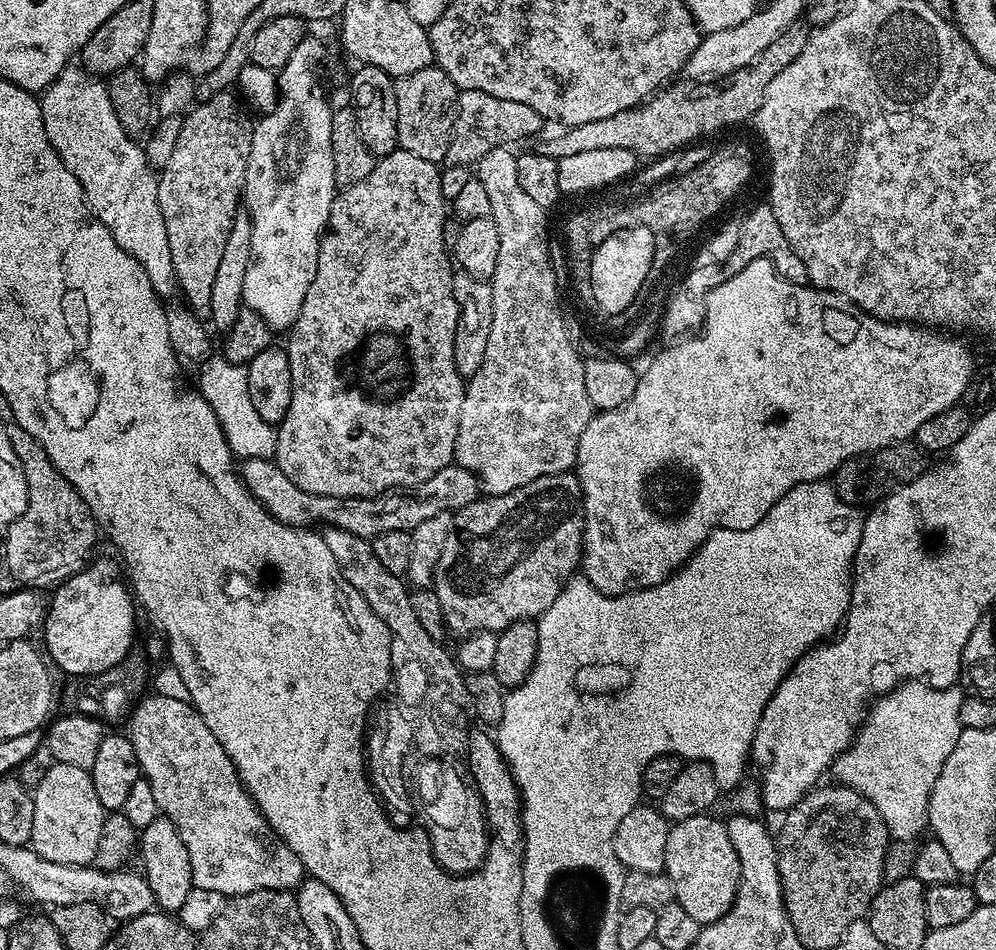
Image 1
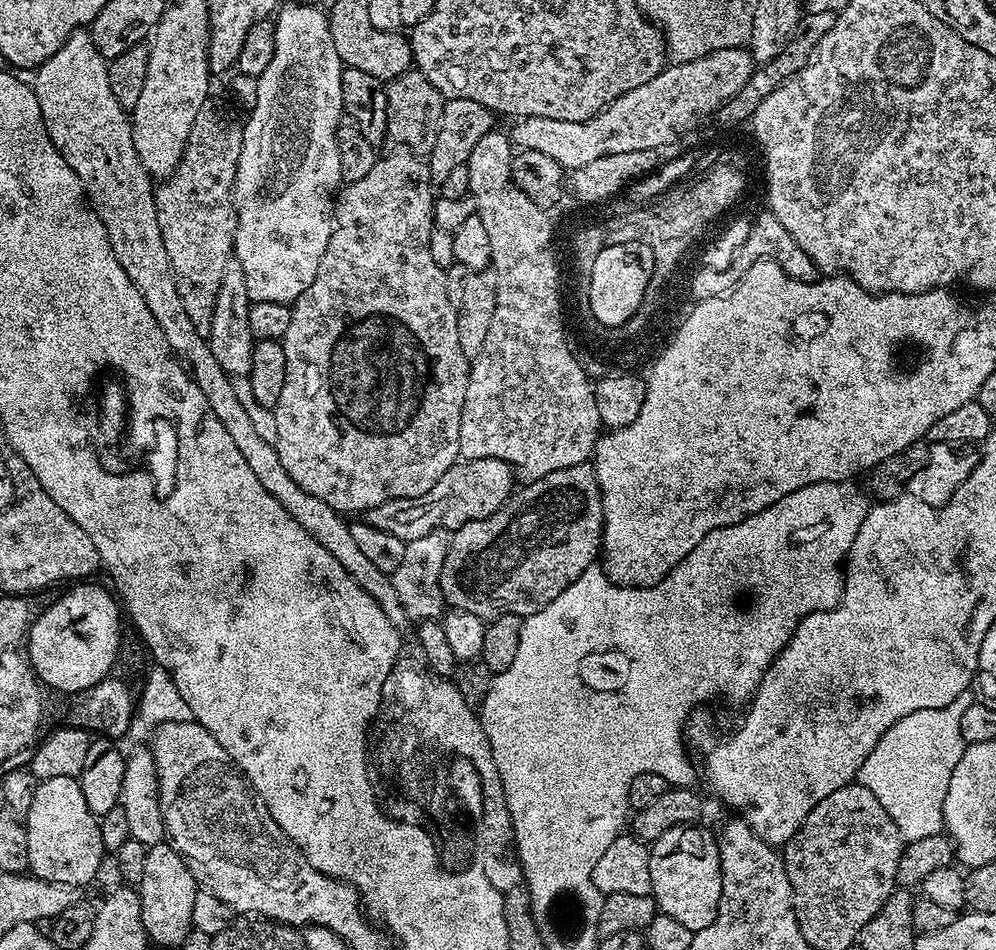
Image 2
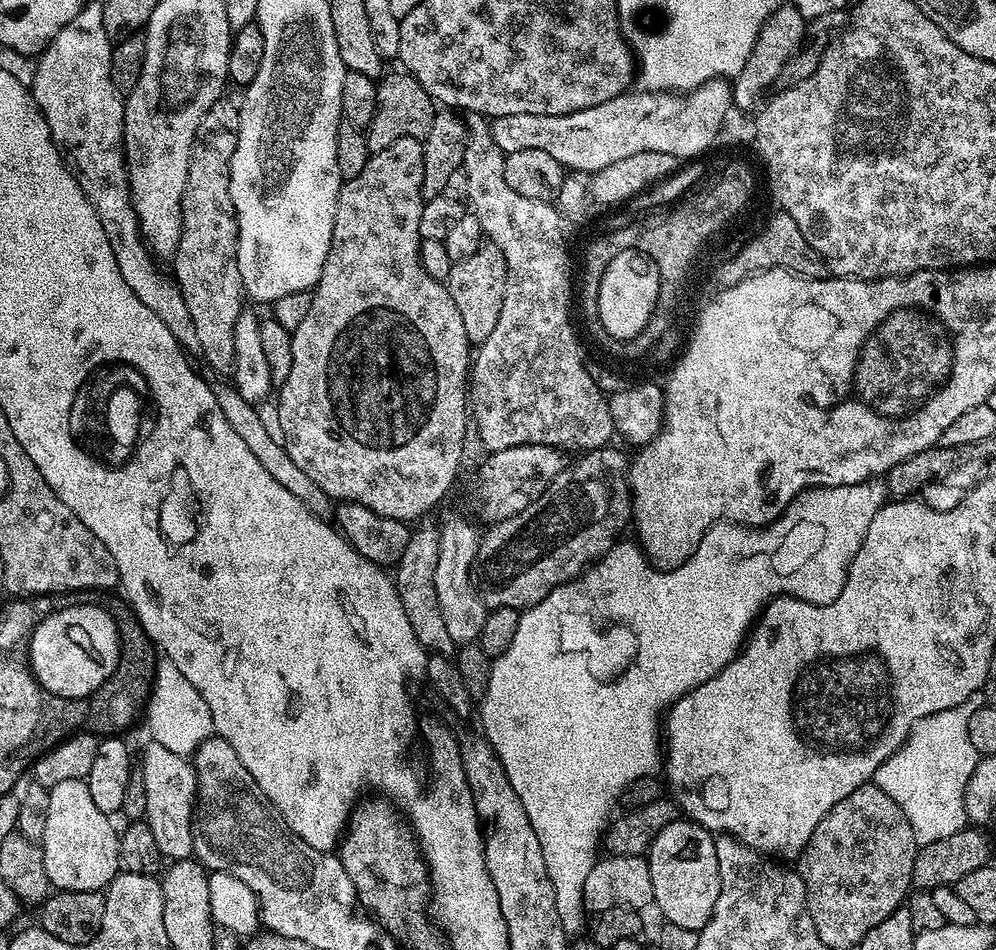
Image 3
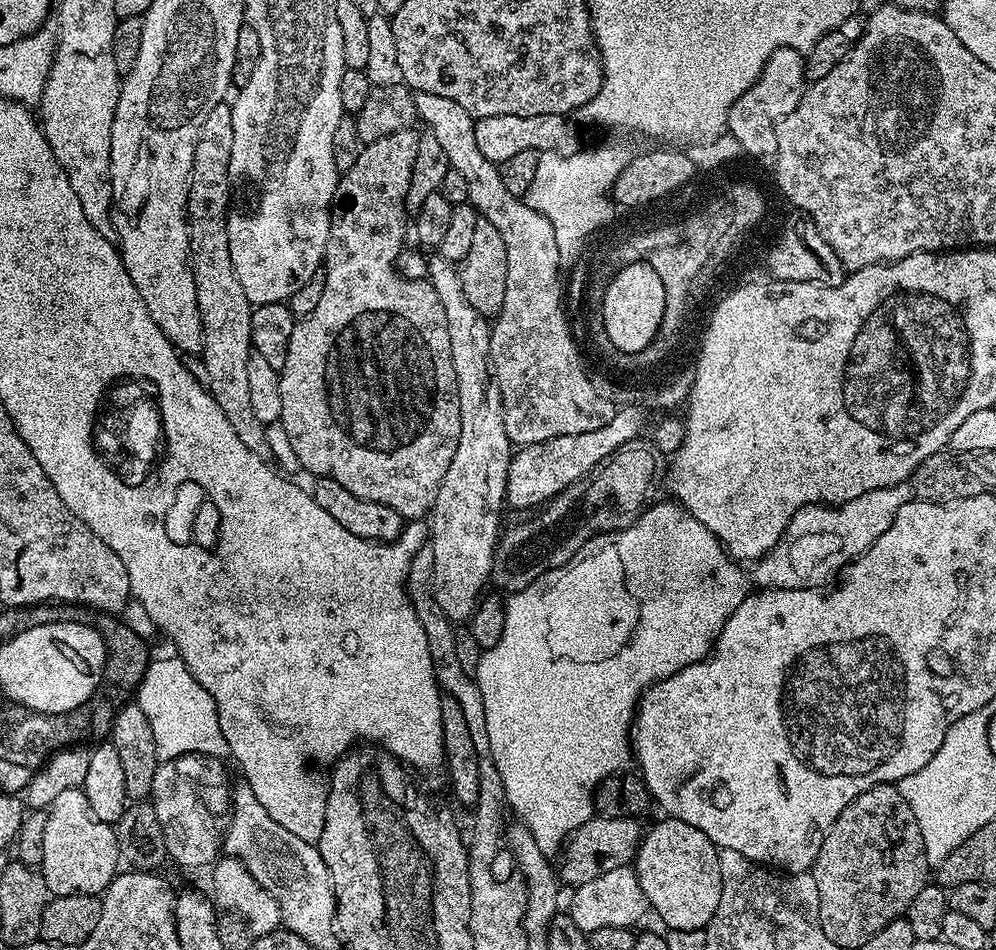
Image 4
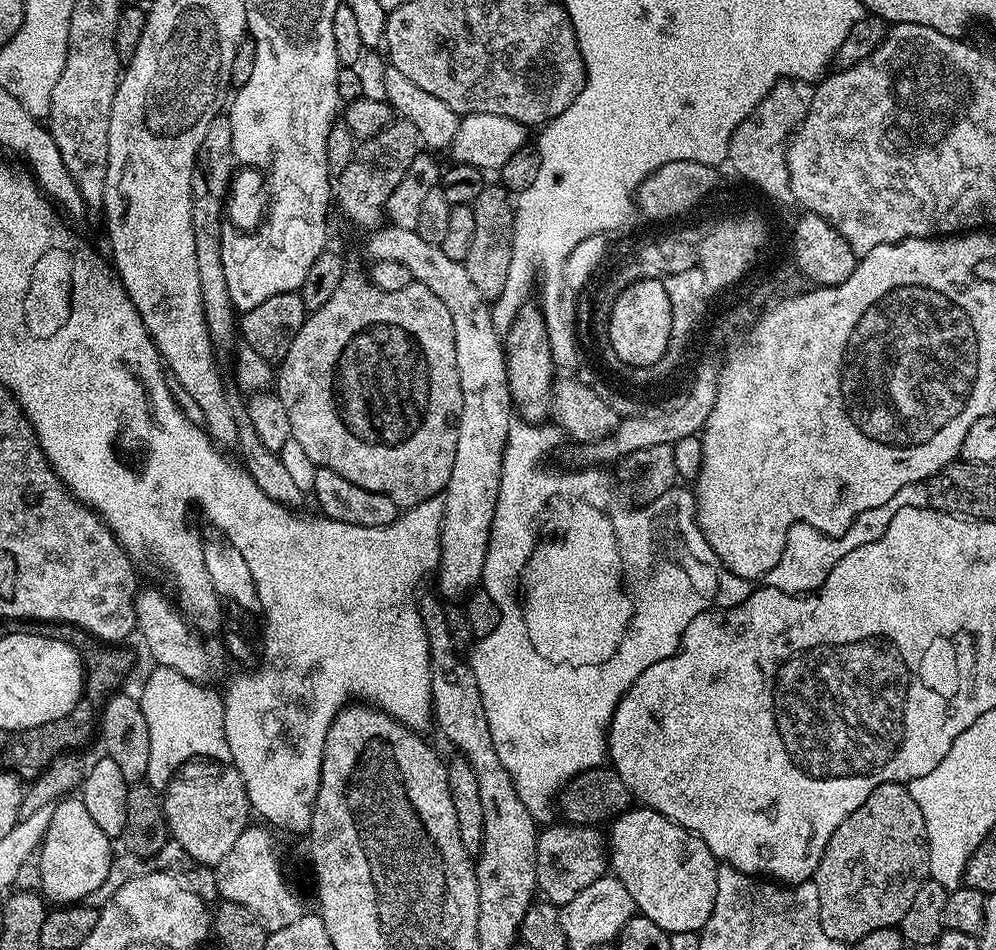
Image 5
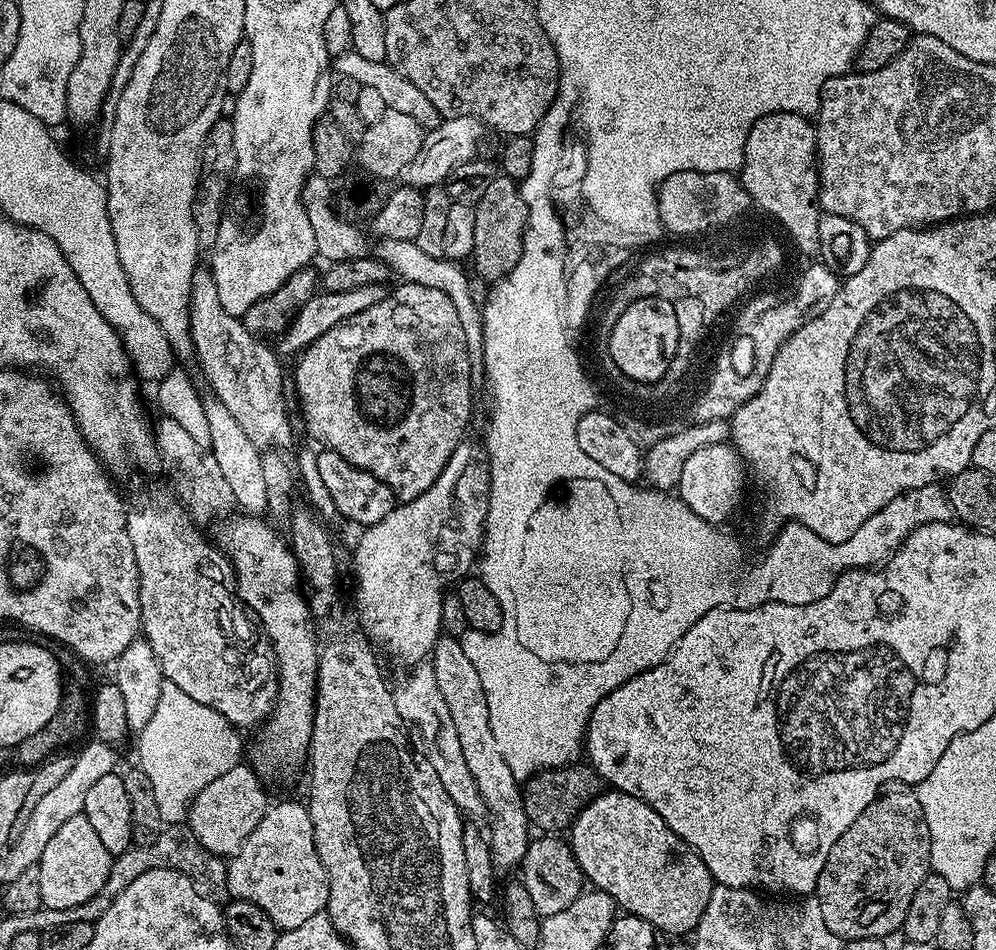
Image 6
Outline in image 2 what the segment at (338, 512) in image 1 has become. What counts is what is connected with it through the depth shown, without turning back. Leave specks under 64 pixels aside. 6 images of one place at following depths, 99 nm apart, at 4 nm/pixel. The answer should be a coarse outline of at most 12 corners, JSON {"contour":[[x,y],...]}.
{"contour":[[461,459],[426,494],[366,522],[404,541],[455,530],[510,499],[514,469]]}

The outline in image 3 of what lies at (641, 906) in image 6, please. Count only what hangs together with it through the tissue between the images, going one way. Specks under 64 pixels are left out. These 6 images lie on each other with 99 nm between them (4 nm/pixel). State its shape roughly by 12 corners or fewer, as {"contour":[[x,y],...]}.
{"contour":[[677,818],[646,859],[654,908],[695,932],[720,897],[713,833]]}

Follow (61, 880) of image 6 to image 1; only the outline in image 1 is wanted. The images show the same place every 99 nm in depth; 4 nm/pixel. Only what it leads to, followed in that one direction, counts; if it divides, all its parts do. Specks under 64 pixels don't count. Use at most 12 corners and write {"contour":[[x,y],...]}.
{"contour":[[53,763],[30,847],[91,865],[106,809],[91,771]]}

